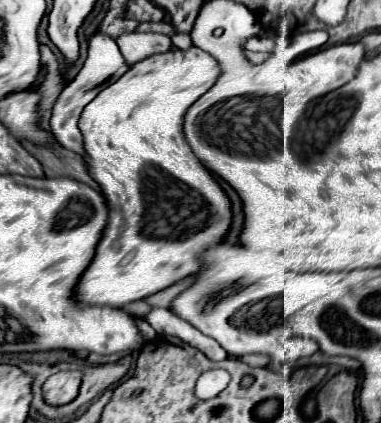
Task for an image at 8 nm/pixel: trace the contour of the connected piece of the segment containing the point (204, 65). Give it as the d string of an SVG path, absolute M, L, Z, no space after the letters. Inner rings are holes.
M190 47L186 51L182 49L170 49L166 53L158 53L158 55L152 55L152 57L146 57L134 65L128 67L128 71L124 75L120 75L112 85L108 85L106 89L102 89L82 111L82 117L80 117L80 131L84 135L84 145L86 145L86 163L88 163L88 169L90 169L90 175L100 183L104 195L106 195L106 201L108 201L108 223L106 223L106 229L102 233L102 239L96 247L96 255L92 259L92 263L88 265L88 269L82 273L80 281L76 283L74 287L74 297L76 301L80 303L80 307L92 307L92 305L108 305L108 307L122 307L124 303L130 303L130 301L138 301L138 299L144 299L148 295L154 295L166 287L170 287L172 283L192 275L198 267L200 267L200 251L206 249L208 245L212 243L218 243L220 239L224 239L228 227L230 227L230 219L232 219L232 213L230 213L230 201L226 197L226 193L222 191L222 187L216 183L216 179L200 165L200 161L194 157L192 149L188 147L184 135L182 135L182 117L186 113L186 109L190 107L192 101L196 101L200 95L204 95L204 91L208 91L216 77L220 75L220 67L216 63L216 59L202 51L200 47Z

